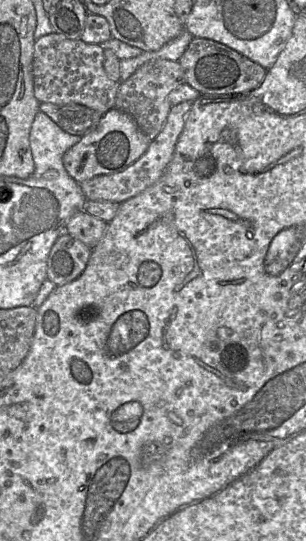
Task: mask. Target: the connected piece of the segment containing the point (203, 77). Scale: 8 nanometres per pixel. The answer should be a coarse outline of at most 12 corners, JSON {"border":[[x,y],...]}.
{"border":[[195,38],[178,60],[201,96],[241,94],[267,70]]}

